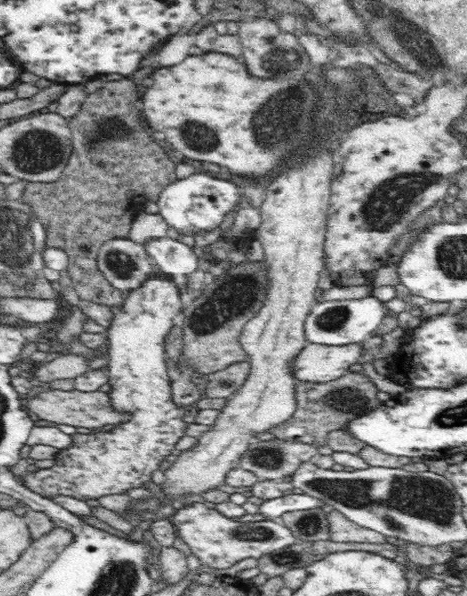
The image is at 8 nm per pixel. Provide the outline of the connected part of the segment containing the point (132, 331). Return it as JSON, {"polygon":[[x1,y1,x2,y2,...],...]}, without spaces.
{"polygon":[[153,271,142,286,127,291,124,298,106,334,107,369,112,408,128,419,116,424,111,432,74,434,71,446,60,449,59,456,54,458,57,462,53,468,23,476,24,485,40,496,97,499,140,488,151,480,151,472,171,454,177,440,185,436,185,409,171,402,171,384,167,378,170,368,164,349,166,336,174,326,173,318,183,311,179,287,171,274]]}

